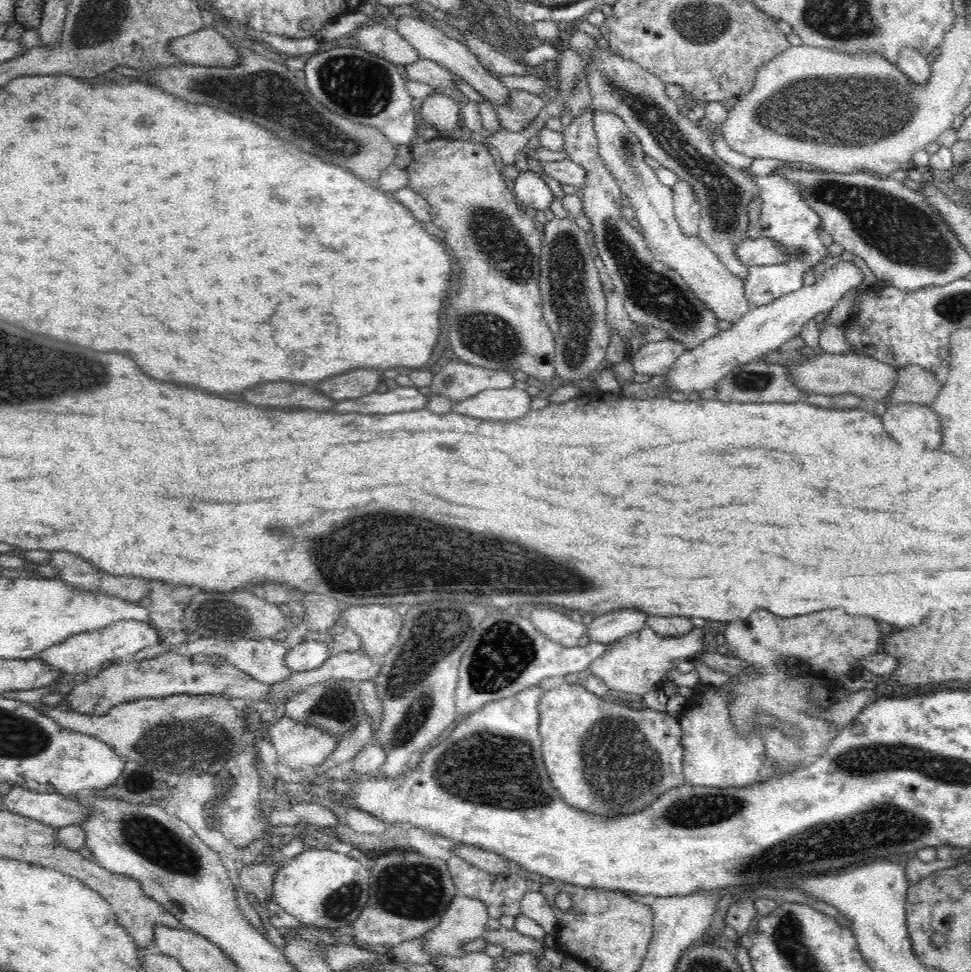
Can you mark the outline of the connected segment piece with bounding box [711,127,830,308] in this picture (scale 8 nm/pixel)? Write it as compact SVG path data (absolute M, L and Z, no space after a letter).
M713 127L711 143L718 158L730 166L744 171L750 179L756 181L756 186L760 187L760 199L763 201L760 217L762 236L768 237L788 249L788 262L786 264L768 264L748 268L748 276L744 280L744 291L746 291L748 303L752 308L759 307L770 304L781 296L796 292L804 286L802 283L804 272L812 270L811 268L818 264L823 257L830 255L828 247L825 246L824 241L817 233L821 229L821 218L815 210L812 210L805 203L805 200L802 200L795 184L791 180L787 180L785 176L777 174L777 172L771 172L770 175L763 177L748 174L747 168L752 164L753 159L730 149L730 145L724 141L724 135Z

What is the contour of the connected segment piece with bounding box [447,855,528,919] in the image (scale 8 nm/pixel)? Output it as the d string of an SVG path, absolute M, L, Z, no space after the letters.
M454 855L448 858L447 865L458 893L482 901L487 907L489 918L500 919L505 915L521 916L521 903L528 889L525 879L514 870L506 875L493 875Z

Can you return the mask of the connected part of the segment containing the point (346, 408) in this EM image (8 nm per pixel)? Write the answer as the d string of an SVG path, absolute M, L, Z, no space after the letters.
M399 386L384 393L366 394L354 399L336 401L334 410L340 414L396 414L425 408L426 396L416 387Z

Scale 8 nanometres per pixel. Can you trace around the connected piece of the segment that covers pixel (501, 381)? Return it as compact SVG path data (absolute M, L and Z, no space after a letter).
M452 358L441 363L441 370L429 384L431 394L446 396L452 404L462 402L488 388L510 388L514 384L511 370L492 370Z

